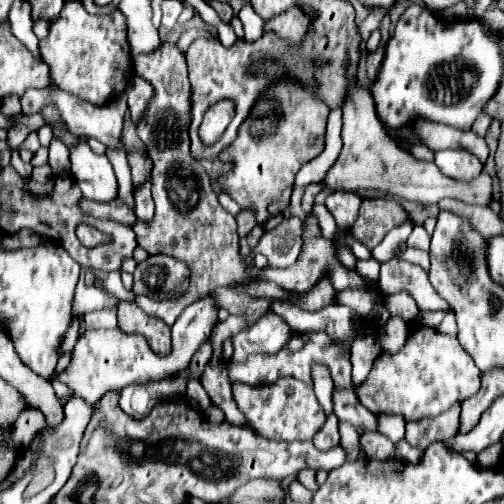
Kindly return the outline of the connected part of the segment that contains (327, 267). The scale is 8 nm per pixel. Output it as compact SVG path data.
M312 213L304 219L304 235L302 235L302 239L304 239L304 245L302 245L302 253L300 253L298 261L292 267L280 269L280 273L278 273L280 287L296 291L296 293L304 293L304 291L310 291L324 277L328 277L332 281L334 291L342 291L342 287L344 289L370 289L370 291L378 291L376 283L366 283L362 277L358 277L356 271L352 275L348 275L348 271L344 271L344 265L336 259L334 243L330 239L322 237L322 233L318 229L318 221L316 221L316 217Z

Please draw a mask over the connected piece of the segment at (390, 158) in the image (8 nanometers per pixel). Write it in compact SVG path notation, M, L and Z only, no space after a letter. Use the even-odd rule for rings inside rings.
M352 77L352 83L348 83L342 111L344 111L344 125L342 125L344 147L342 147L340 157L336 159L336 163L332 165L332 169L328 171L324 179L324 185L328 189L332 191L376 189L376 191L394 193L402 199L416 201L416 203L438 203L440 199L450 197L450 199L458 199L468 205L490 205L490 201L494 199L492 177L486 171L482 171L476 179L468 183L460 183L460 181L446 179L444 175L440 175L434 163L416 161L410 153L398 149L390 133L384 129L384 125L380 125L370 91L360 87L354 77Z

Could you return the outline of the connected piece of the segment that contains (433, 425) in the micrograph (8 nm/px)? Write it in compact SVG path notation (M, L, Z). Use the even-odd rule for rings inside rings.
M454 405L446 413L432 417L432 419L420 419L420 421L410 421L406 425L406 441L412 447L426 449L434 441L444 441L452 435L458 433L460 427L460 405Z

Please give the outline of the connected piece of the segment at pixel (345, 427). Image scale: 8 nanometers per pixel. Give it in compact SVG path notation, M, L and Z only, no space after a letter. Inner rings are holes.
M338 423L338 431L340 431L340 443L342 447L348 451L348 459L352 459L352 455L360 453L360 437L356 433L356 429L350 423Z

